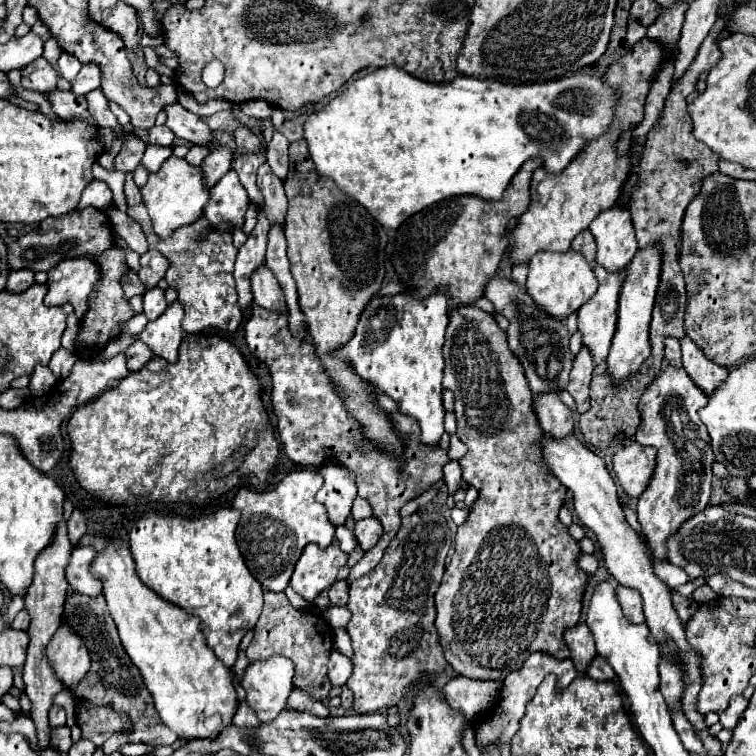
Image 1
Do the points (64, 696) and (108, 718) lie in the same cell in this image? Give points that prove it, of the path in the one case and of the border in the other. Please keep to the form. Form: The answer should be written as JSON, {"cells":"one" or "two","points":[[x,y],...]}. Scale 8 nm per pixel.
{"cells":"two","points":[[77,698],[76,705],[74,705],[74,717],[76,717],[76,723],[78,724],[78,727],[82,730],[82,738]]}

